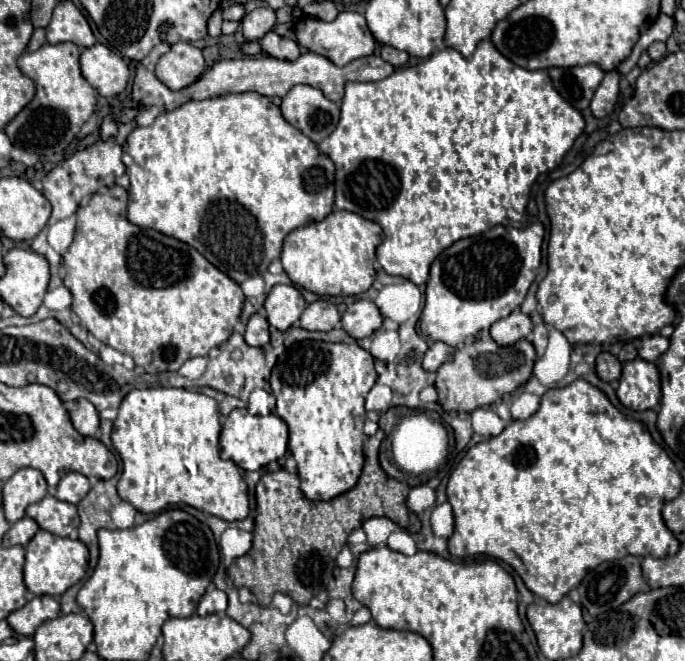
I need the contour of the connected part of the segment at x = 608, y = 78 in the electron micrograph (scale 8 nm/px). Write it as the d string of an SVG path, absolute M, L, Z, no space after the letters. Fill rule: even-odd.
M616 70L606 72L602 84L594 92L590 108L592 108L592 114L596 118L604 118L614 110L616 100L618 100L618 80L620 80L620 74Z

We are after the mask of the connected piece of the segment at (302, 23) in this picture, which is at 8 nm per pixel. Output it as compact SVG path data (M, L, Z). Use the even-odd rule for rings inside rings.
M348 10L340 12L338 18L332 22L324 22L324 20L312 18L312 16L304 16L294 24L294 34L296 34L296 40L302 48L326 56L336 66L346 66L348 62L362 58L362 56L368 56L376 50L376 40L372 36L372 32L368 30L366 18L358 12L348 12Z

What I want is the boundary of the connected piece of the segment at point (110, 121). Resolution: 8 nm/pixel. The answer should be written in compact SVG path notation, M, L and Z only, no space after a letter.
M108 115L104 118L101 127L100 127L100 138L102 140L107 140L111 136L117 133L118 124L114 120L113 116Z

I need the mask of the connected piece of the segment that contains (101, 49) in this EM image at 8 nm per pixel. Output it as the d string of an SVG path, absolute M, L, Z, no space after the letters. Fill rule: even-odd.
M94 44L80 54L82 76L102 94L120 96L128 88L128 62L104 44Z

